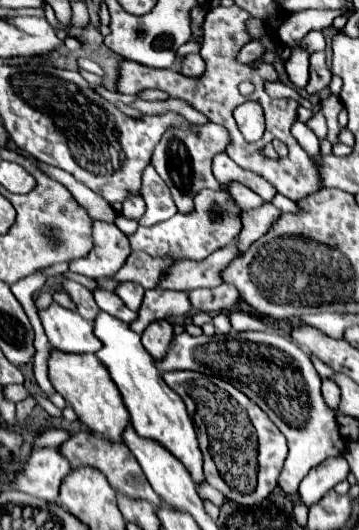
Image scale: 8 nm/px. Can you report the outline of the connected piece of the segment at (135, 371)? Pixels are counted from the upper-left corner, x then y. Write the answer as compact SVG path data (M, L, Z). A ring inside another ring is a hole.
M100 312L94 320L94 334L102 342L102 350L98 350L98 360L106 366L110 378L118 386L118 392L122 394L124 406L128 408L130 422L134 430L144 436L160 442L164 448L168 448L192 474L194 482L202 482L202 452L198 448L194 424L186 412L186 406L182 398L172 392L166 382L162 382L162 376L156 368L156 360L146 354L146 348L140 342L140 334L130 330L130 324Z

